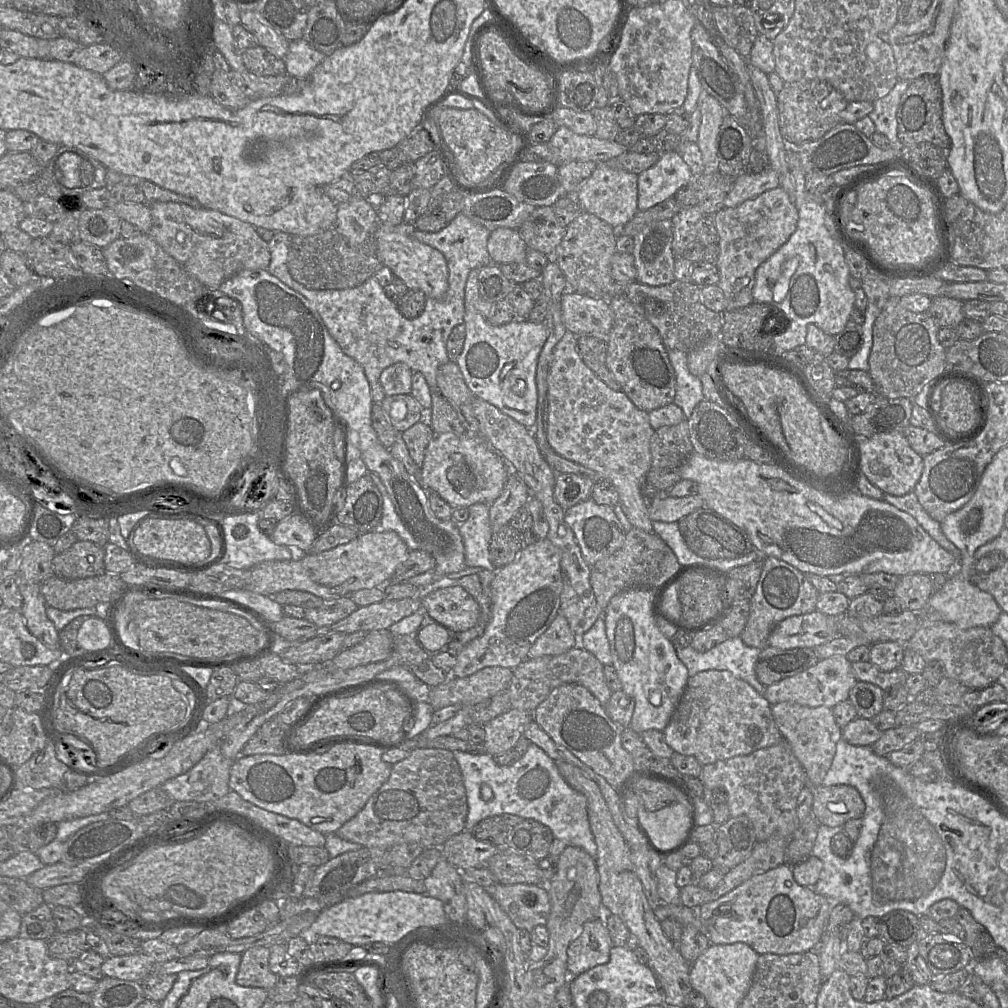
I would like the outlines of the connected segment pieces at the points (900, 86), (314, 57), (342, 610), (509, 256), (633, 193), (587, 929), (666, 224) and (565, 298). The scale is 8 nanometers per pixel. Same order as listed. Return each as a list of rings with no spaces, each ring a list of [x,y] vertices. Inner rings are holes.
[[[899,79],[886,96],[873,102],[873,111],[868,115],[874,122],[876,131],[885,135],[891,143],[899,141],[896,113],[900,99],[910,82],[909,80]]]
[[[303,38],[289,41],[288,52],[283,58],[286,73],[298,78],[308,78],[326,56],[310,46]]]
[[[342,596],[324,600],[317,608],[305,609],[304,618],[318,627],[324,627],[346,618],[357,608],[350,596]]]
[[[500,227],[491,231],[487,249],[496,264],[526,263],[527,245],[517,229]]]
[[[604,163],[597,164],[590,177],[577,189],[575,197],[583,211],[594,214],[613,228],[624,225],[639,211],[637,206],[638,175],[611,168]]]
[[[604,919],[586,922],[567,949],[569,977],[608,963],[612,942]]]
[[[671,220],[652,222],[633,237],[636,280],[650,286],[670,284],[675,280],[673,226]]]
[[[565,291],[561,296],[560,303],[561,303],[562,322],[568,331],[570,331],[571,333],[573,333],[575,335],[592,335],[592,336],[596,336],[596,337],[600,337],[600,338],[606,338],[606,343],[607,343],[607,337],[608,337],[609,332],[610,332],[612,325],[613,325],[613,312],[612,312],[612,309],[610,307],[608,300],[602,299],[602,298],[590,297],[585,294],[580,294],[578,292]]]

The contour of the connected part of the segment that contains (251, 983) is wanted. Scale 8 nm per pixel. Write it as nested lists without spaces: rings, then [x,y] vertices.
[[[265,946],[253,947],[243,952],[236,983],[244,987],[258,987],[265,990],[272,988],[279,976],[270,971],[269,956],[270,949]]]

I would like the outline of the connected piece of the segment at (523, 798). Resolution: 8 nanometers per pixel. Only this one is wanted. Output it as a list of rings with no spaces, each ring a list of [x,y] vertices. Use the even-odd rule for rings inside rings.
[[[531,743],[522,757],[507,766],[498,765],[495,758],[488,753],[452,752],[461,769],[467,797],[465,830],[471,831],[484,818],[513,814],[541,822],[551,829],[554,838],[583,849],[596,860],[597,845],[588,819],[587,799],[564,780],[556,761],[539,746]],[[483,785],[489,786],[493,792],[489,800],[481,795]]]

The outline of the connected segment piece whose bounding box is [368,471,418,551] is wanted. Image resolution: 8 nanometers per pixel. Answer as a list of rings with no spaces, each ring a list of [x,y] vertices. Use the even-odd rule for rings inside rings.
[[[368,471],[368,474],[382,495],[383,511],[379,529],[397,533],[399,537],[405,542],[410,551],[418,550],[418,542],[401,522],[394,509],[386,487],[381,481],[380,477],[373,472]]]

